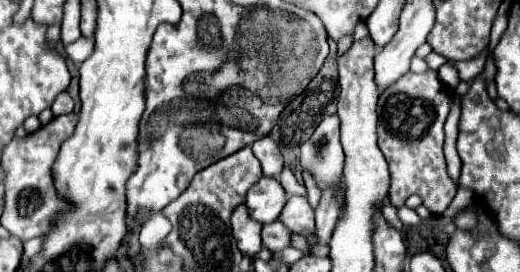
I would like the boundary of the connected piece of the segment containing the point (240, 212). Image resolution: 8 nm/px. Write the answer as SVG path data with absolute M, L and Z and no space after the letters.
M239 204L237 208L233 208L231 224L233 224L233 236L237 240L239 250L245 256L255 256L263 248L263 244L261 244L261 224L255 224L247 216L245 204Z

